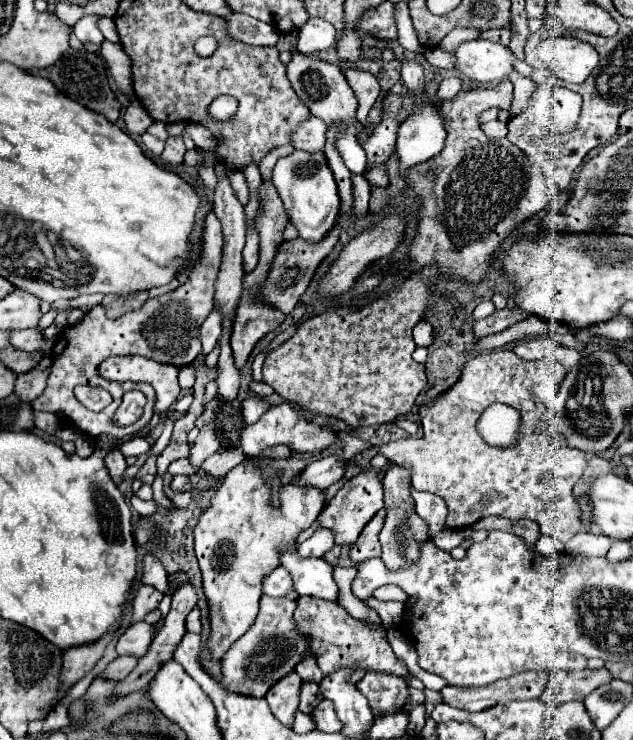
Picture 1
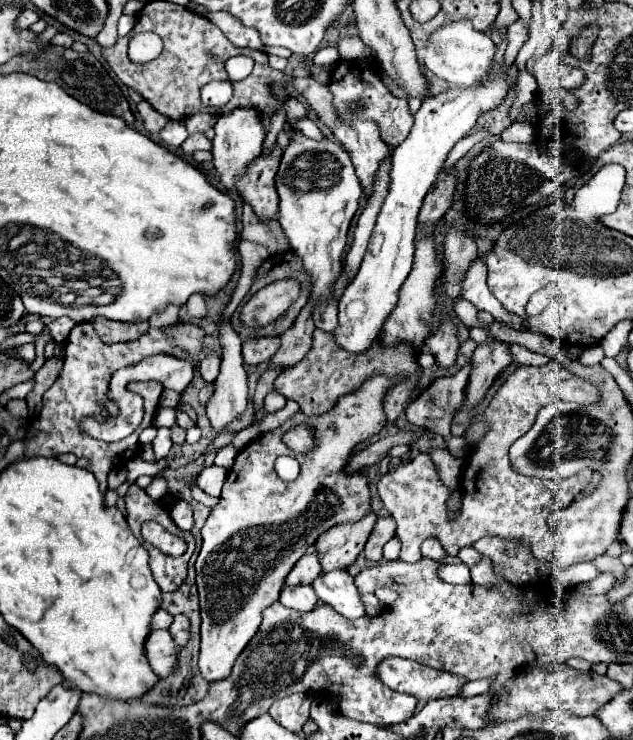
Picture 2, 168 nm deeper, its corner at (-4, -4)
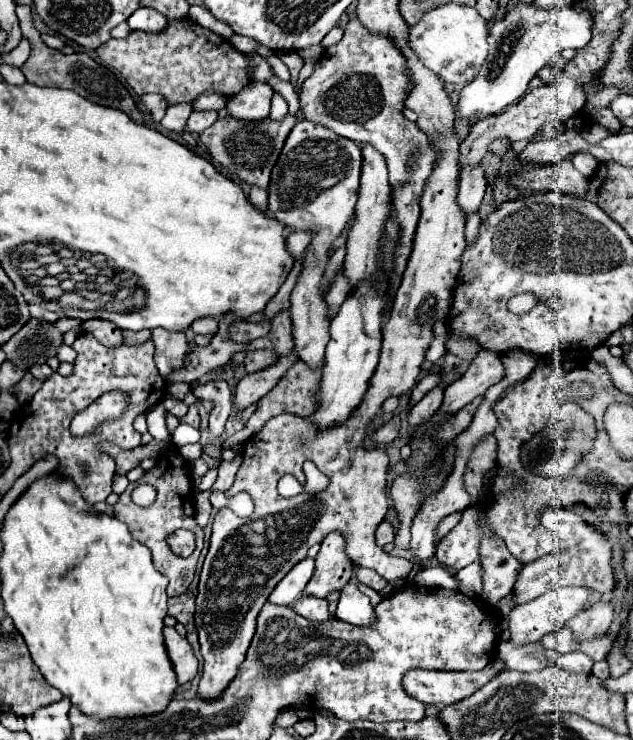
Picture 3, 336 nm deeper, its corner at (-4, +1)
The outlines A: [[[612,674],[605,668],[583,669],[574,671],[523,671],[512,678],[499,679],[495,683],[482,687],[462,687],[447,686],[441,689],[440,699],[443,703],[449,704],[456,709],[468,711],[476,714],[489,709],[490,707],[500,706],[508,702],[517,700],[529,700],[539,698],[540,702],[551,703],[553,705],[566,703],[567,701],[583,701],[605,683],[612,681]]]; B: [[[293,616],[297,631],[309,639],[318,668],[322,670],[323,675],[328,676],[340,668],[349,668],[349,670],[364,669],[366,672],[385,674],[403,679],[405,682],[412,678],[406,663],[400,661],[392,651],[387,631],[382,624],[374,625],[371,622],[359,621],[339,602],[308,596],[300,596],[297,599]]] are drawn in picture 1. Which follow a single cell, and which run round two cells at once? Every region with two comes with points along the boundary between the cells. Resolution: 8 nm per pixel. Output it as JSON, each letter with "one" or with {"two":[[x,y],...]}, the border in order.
{"A":{"two":[[549,673],[544,686],[539,698]]},"B":"one"}

